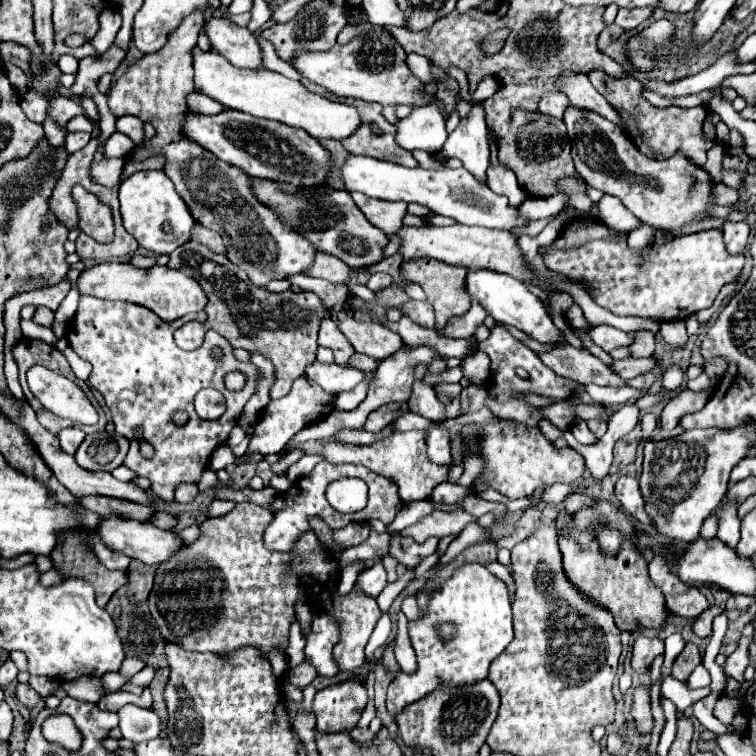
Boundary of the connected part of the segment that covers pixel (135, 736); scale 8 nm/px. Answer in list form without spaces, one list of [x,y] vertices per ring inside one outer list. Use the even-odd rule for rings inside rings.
[[[124,706],[118,710],[118,716],[122,736],[130,738],[132,742],[144,742],[160,734],[160,718],[154,712],[136,706]]]

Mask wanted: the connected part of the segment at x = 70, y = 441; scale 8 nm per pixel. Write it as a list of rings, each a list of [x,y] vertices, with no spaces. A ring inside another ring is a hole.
[[[70,426],[70,428],[62,430],[60,436],[58,436],[62,450],[68,452],[68,454],[74,454],[82,443],[82,436],[86,436],[86,434],[78,426]]]

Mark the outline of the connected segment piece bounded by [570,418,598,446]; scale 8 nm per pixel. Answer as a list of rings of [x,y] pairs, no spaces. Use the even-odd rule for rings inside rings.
[[[580,418],[574,420],[570,432],[576,436],[576,440],[578,440],[580,444],[586,444],[586,446],[588,446],[588,444],[596,444],[596,442],[598,442],[598,438],[590,432],[590,428],[586,426],[586,422],[580,420]]]

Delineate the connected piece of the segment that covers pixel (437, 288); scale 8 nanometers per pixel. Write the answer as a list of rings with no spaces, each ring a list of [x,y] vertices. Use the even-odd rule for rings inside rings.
[[[420,258],[420,260],[406,260],[400,266],[400,272],[406,280],[416,282],[422,286],[422,290],[426,292],[428,302],[434,306],[436,310],[436,326],[434,330],[440,332],[440,328],[444,328],[444,324],[448,324],[448,320],[452,316],[462,316],[464,312],[468,312],[470,308],[470,296],[464,288],[464,280],[466,280],[466,270],[458,268],[458,266],[448,266],[440,260],[434,258]]]

